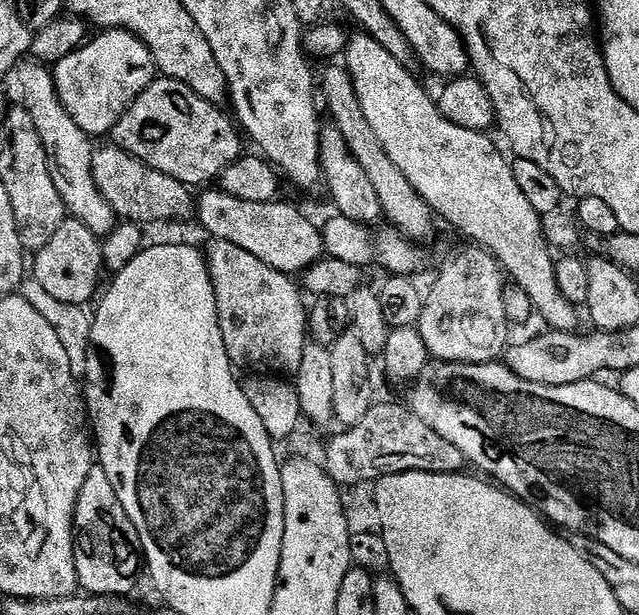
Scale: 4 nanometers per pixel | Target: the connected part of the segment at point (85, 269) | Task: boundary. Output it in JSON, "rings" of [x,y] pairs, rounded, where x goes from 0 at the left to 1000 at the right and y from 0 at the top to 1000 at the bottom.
{"rings":[[[105,353],[94,366],[94,372],[88,372],[88,385],[81,385],[81,392],[75,392],[52,416],[50,452],[63,457],[72,475],[81,476],[81,483],[89,483],[94,489],[106,489],[106,496],[125,499],[139,494],[139,486],[149,485],[147,465],[153,460],[153,395],[156,395],[155,384],[142,379],[138,366],[131,366],[119,354]]]}

